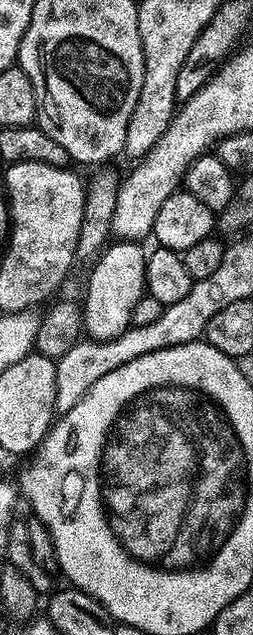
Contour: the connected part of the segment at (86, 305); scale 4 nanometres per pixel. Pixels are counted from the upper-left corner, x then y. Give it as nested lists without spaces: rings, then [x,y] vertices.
[[[112,242],[100,253],[83,289],[83,327],[93,340],[109,340],[130,327],[138,298],[146,294],[146,252],[136,242]]]

